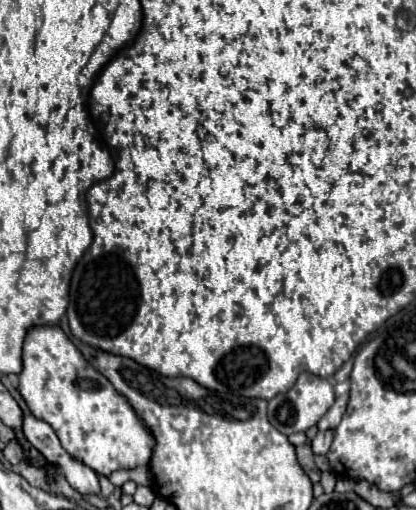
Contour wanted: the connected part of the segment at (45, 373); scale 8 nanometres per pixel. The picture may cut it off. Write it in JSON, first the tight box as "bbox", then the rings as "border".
{"bbox":[19,325,155,477],"border":[[[43,325],[29,329],[23,345],[23,371],[19,375],[19,391],[25,399],[29,411],[51,425],[55,435],[59,437],[63,449],[75,457],[77,461],[91,467],[97,475],[109,477],[119,469],[135,469],[139,465],[147,465],[153,455],[155,437],[147,429],[147,425],[139,419],[131,403],[115,391],[111,381],[101,375],[71,343],[71,339],[57,325]]]}

